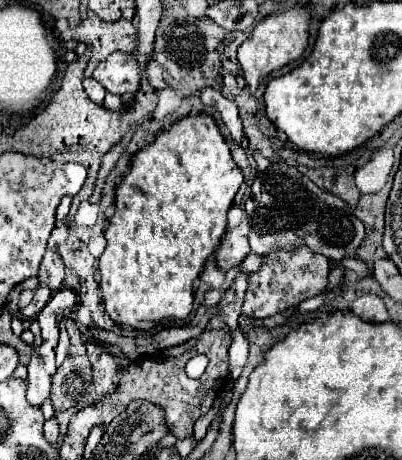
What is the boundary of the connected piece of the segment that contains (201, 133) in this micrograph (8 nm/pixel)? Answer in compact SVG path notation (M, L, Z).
M197 114L197 116L185 116L179 122L175 122L169 130L163 130L153 144L143 146L131 160L129 172L123 176L121 184L115 190L115 212L109 220L109 226L105 230L105 238L107 238L107 246L105 252L99 258L99 288L103 292L103 304L105 304L105 312L117 322L117 324L127 324L135 330L149 330L151 324L159 322L159 320L185 320L191 310L193 310L193 280L199 276L199 272L203 270L207 258L215 252L219 240L225 234L227 228L227 210L233 204L233 198L239 190L243 182L243 174L239 170L239 166L233 162L229 146L223 138L223 134L219 132L215 120L209 114Z

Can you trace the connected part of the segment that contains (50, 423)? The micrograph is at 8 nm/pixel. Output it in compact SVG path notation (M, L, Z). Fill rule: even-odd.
M55 418L45 420L43 432L45 432L45 438L47 438L51 444L55 444L57 438L59 438L59 424L57 424L57 420L55 420Z

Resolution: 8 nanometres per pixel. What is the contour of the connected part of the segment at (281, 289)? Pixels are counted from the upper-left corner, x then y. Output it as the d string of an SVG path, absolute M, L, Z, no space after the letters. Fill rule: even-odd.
M299 246L295 250L275 250L265 256L265 264L259 272L249 276L249 288L245 294L245 304L241 314L247 318L269 318L275 316L289 306L295 306L307 298L321 294L327 288L327 276L333 264L325 256L317 256L309 252L307 246Z

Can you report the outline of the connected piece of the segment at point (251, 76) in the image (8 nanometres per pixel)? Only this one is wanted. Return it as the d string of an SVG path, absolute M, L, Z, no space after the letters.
M293 6L289 10L271 14L263 18L259 24L255 24L253 34L237 50L237 60L243 68L251 94L255 94L263 76L301 58L301 54L307 48L307 40L309 40L307 26L309 26L309 6Z

